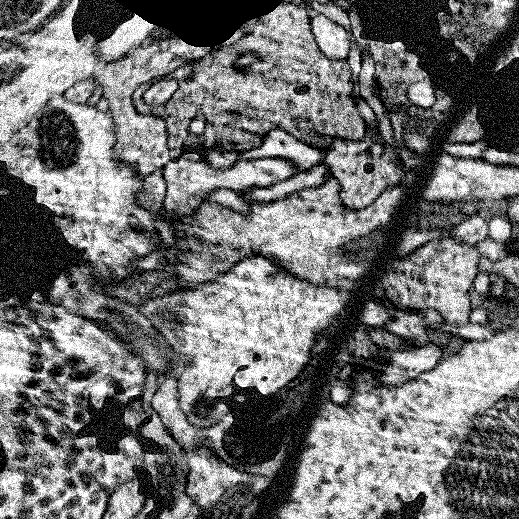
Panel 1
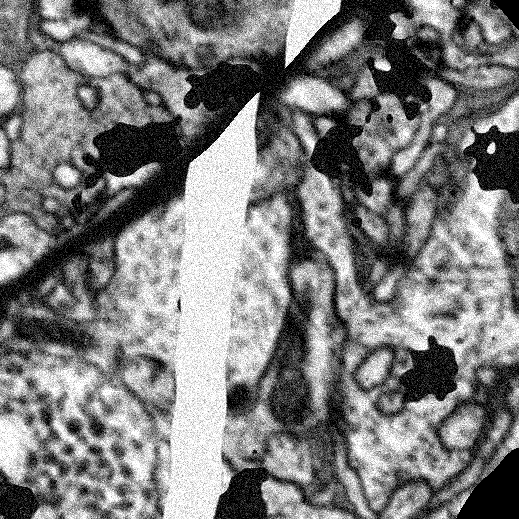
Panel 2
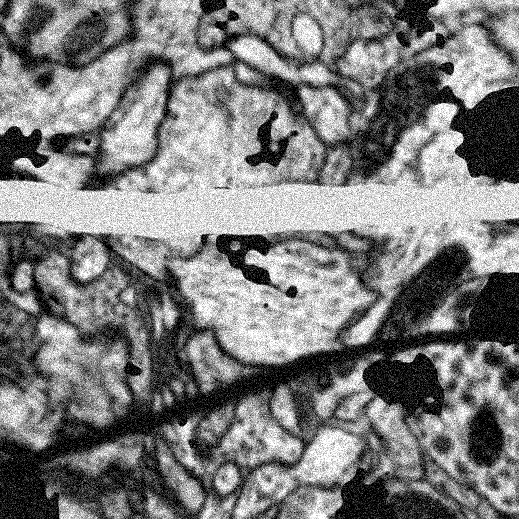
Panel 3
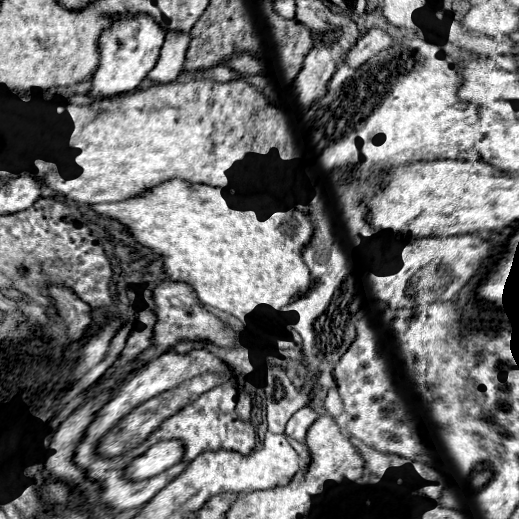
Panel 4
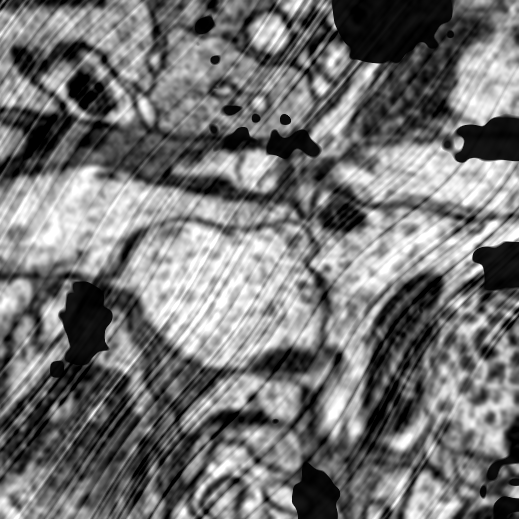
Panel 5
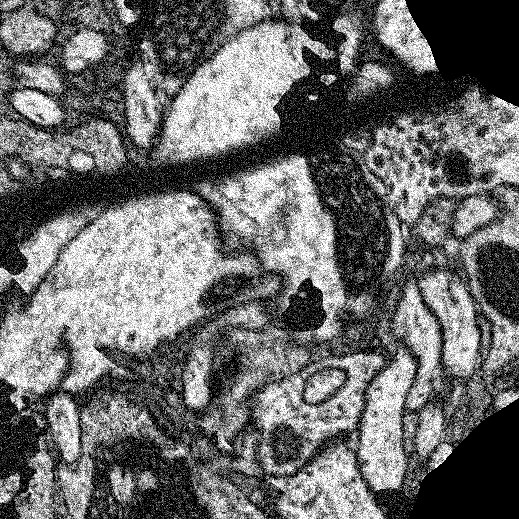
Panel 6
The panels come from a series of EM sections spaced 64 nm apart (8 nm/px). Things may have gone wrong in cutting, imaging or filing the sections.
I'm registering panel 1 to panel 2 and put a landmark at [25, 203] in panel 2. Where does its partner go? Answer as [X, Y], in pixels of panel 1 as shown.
[179, 116]

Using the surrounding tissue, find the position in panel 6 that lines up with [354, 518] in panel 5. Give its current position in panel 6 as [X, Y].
[388, 349]

